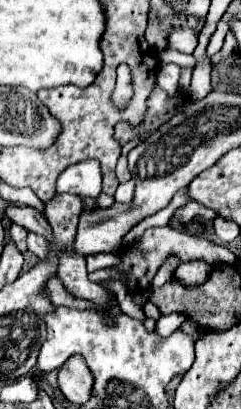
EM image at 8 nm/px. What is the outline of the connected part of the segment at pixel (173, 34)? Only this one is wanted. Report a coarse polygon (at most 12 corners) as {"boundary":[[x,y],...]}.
{"boundary":[[175,26],[167,36],[167,48],[193,54],[197,32],[189,26]]}

